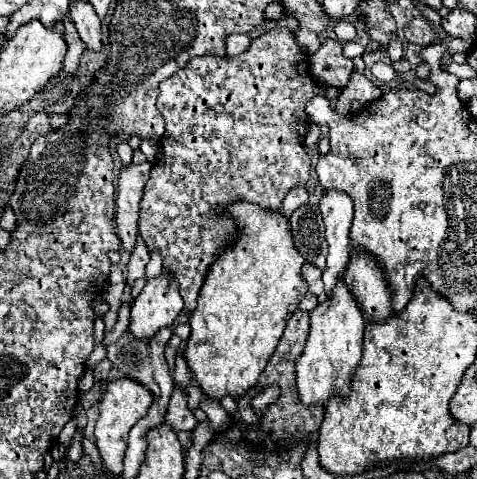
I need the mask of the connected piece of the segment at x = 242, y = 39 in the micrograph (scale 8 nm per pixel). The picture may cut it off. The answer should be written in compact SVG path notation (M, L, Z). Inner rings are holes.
M227 35L227 39L225 39L225 51L231 57L239 55L239 53L243 53L249 47L249 43L251 43L249 35Z

